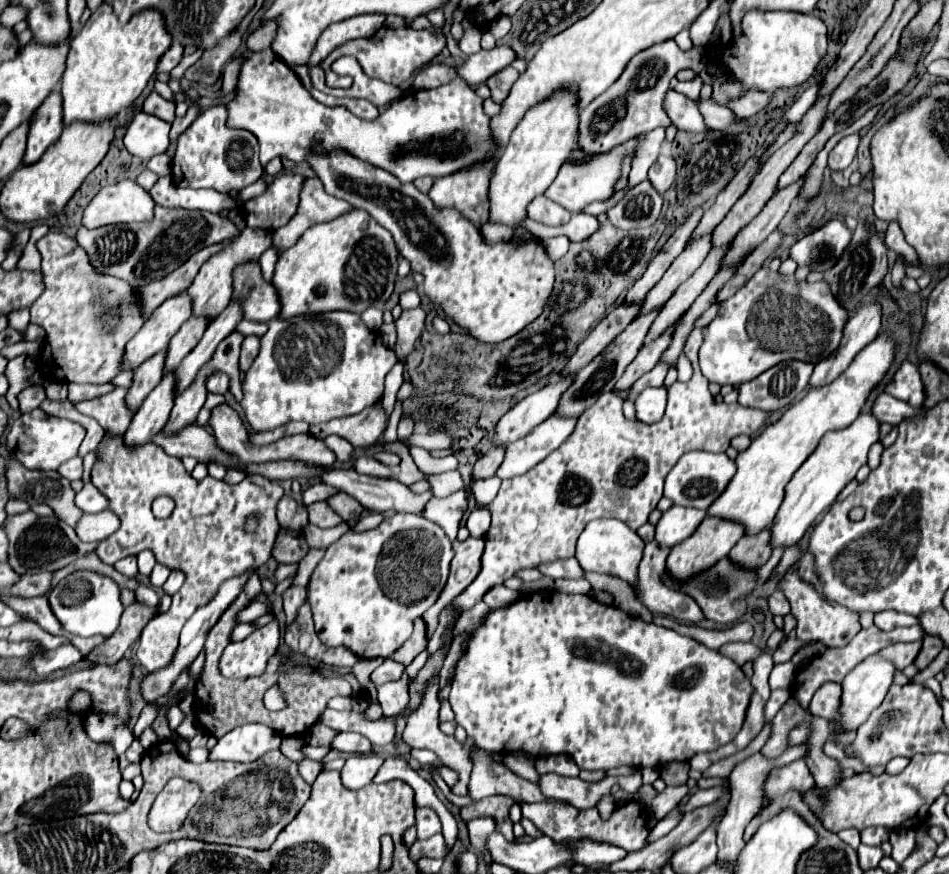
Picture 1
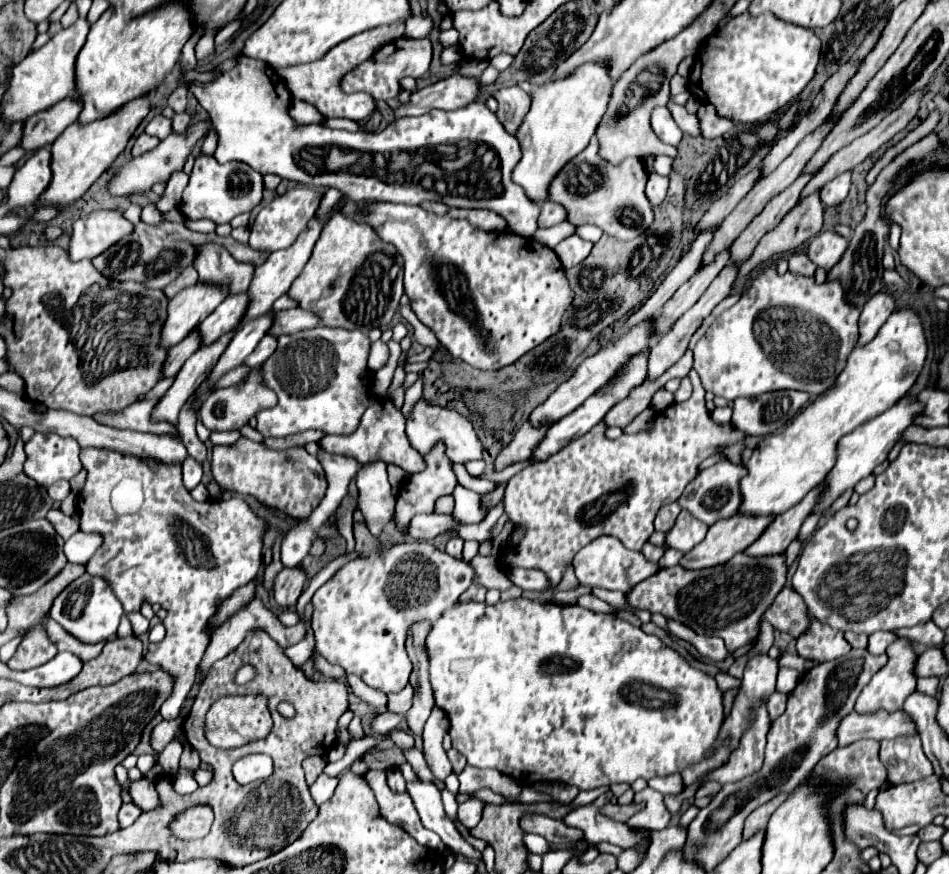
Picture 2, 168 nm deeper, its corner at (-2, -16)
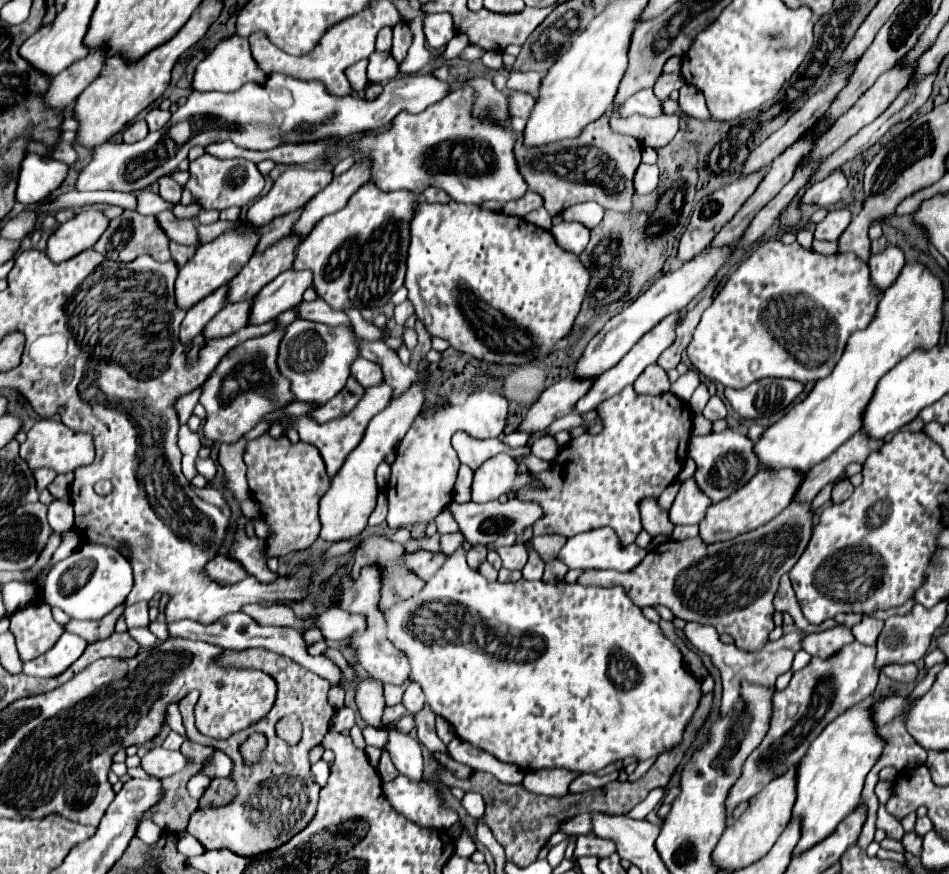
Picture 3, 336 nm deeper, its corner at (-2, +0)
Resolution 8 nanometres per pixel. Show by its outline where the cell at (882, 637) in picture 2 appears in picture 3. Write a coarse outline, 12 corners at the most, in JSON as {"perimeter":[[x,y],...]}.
{"perimeter":[[863,616],[853,628],[853,636],[861,644],[877,642],[883,620]]}

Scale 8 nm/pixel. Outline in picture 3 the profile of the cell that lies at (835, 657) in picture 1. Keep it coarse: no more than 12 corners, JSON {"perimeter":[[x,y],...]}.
{"perimeter":[[875,646],[813,656],[775,692],[767,736],[727,794],[783,776],[835,716],[875,694]]}

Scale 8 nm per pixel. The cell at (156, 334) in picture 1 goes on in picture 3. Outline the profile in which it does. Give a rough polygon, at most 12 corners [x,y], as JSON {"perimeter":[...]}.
{"perimeter":[[227,230],[179,268],[175,300],[189,310],[239,274],[257,236]]}

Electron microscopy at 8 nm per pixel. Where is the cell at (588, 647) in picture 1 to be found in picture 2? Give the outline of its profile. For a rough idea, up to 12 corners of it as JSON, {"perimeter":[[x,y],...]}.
{"perimeter":[[455,602],[425,638],[469,766],[683,772],[713,676],[617,614]]}

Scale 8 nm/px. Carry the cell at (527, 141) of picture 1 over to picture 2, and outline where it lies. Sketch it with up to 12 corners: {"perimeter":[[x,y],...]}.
{"perimeter":[[607,64],[533,90],[513,180],[533,202],[607,112]]}

